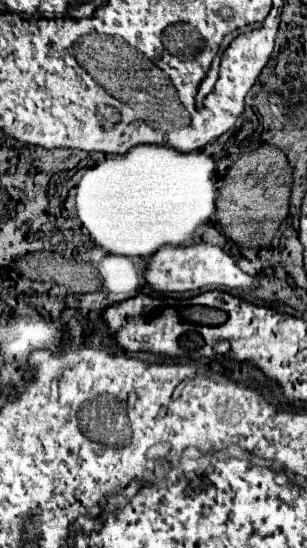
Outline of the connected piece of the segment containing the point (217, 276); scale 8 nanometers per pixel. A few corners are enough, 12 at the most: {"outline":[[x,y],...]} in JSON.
{"outline":[[212,244],[164,246],[146,268],[158,292],[202,286],[252,290]]}

